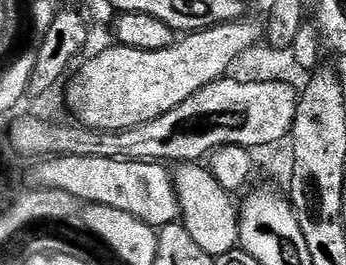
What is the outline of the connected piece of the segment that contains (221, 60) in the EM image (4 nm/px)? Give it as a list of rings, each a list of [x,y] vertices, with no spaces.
[[[246,22],[232,24],[217,24],[214,28],[203,28],[200,32],[190,32],[184,38],[178,39],[169,48],[163,50],[135,50],[112,46],[105,48],[94,60],[89,60],[73,76],[69,89],[65,92],[65,104],[73,111],[72,119],[78,125],[92,128],[95,132],[116,134],[128,132],[130,128],[141,123],[151,122],[174,110],[180,103],[191,98],[201,87],[207,86],[224,77],[229,65],[241,52],[255,44],[259,36],[259,28]]]

